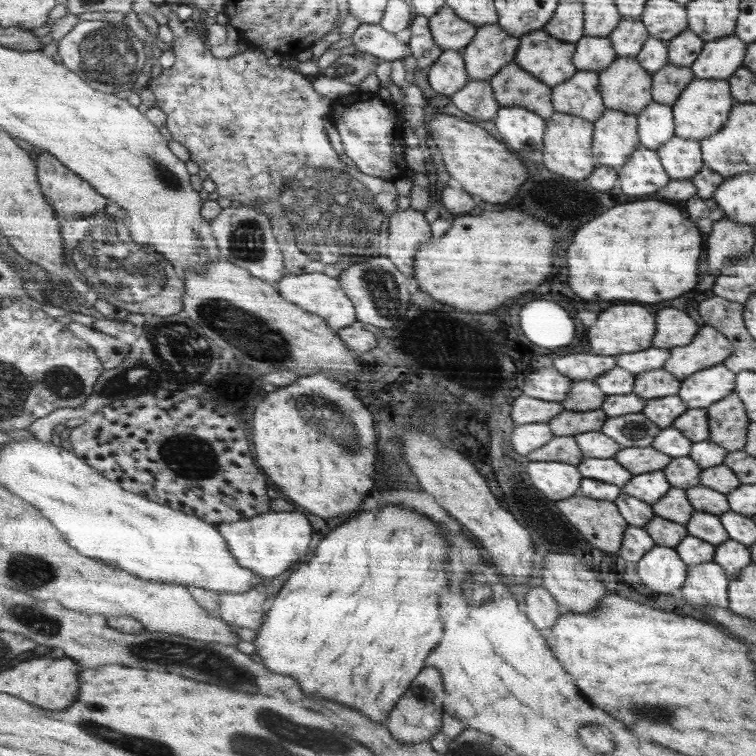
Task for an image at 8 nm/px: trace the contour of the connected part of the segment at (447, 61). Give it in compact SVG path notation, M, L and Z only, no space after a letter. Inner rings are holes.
M444 50L438 62L429 67L426 78L429 85L445 96L454 95L470 82L466 61L459 50Z

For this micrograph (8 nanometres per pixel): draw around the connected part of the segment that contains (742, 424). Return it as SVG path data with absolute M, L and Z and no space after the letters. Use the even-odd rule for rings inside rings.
M733 393L706 408L711 440L727 451L742 451L747 444L751 420L740 398Z

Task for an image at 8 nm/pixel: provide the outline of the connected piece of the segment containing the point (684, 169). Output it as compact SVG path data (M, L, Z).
M675 136L655 151L672 179L691 179L706 167L703 164L702 145L698 140Z

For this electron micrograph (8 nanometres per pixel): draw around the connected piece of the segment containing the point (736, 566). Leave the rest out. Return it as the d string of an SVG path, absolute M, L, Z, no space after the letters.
M728 537L728 540L719 544L717 548L713 561L726 570L730 580L736 580L736 577L742 574L744 567L752 564L750 548L740 541Z

